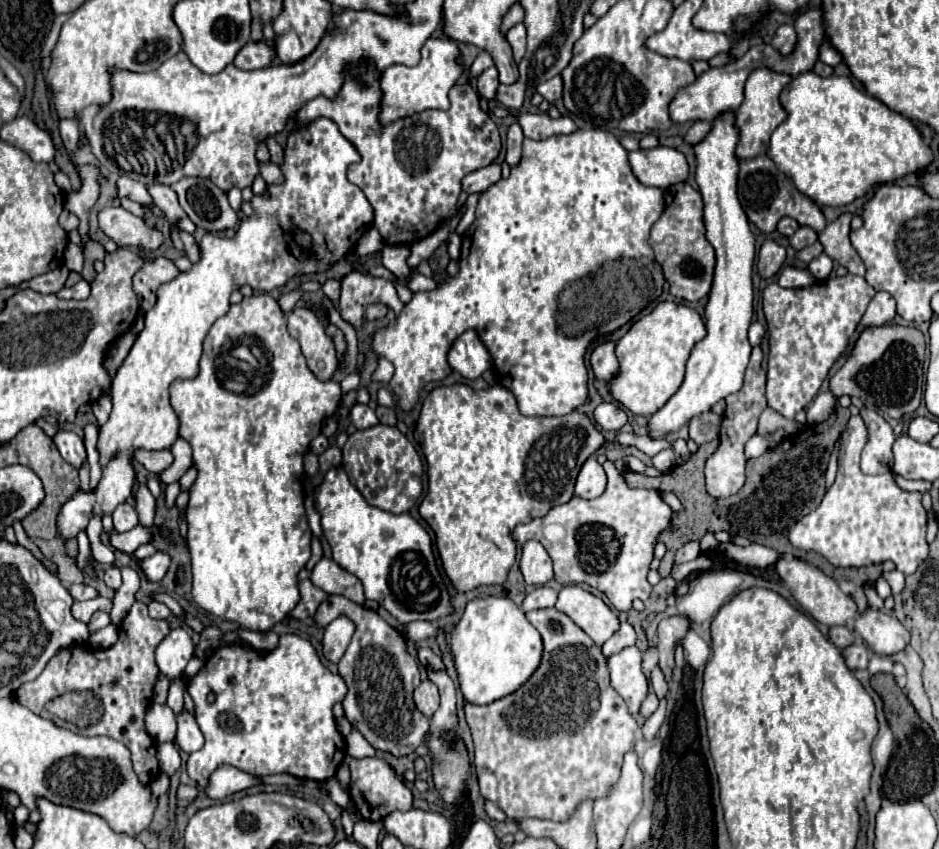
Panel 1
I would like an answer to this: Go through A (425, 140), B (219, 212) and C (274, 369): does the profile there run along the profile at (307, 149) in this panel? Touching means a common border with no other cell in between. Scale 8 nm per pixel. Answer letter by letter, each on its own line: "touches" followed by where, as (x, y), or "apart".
A: touches (351, 164)
B: touches (213, 232)
C: touches (196, 375)

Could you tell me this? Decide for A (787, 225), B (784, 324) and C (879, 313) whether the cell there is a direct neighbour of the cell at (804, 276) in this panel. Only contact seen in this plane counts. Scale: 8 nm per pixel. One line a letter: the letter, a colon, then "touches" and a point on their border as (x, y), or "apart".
A: apart
B: touches (795, 288)
C: apart

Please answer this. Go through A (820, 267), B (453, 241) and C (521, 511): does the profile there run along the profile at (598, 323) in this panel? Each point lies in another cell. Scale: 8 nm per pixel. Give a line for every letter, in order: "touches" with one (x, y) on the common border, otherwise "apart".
A: apart
B: touches (460, 248)
C: touches (528, 415)

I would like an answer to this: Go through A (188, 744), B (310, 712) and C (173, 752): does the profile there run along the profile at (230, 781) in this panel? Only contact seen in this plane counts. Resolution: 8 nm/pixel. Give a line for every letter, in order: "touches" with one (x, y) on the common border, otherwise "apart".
A: apart
B: touches (233, 767)
C: apart

